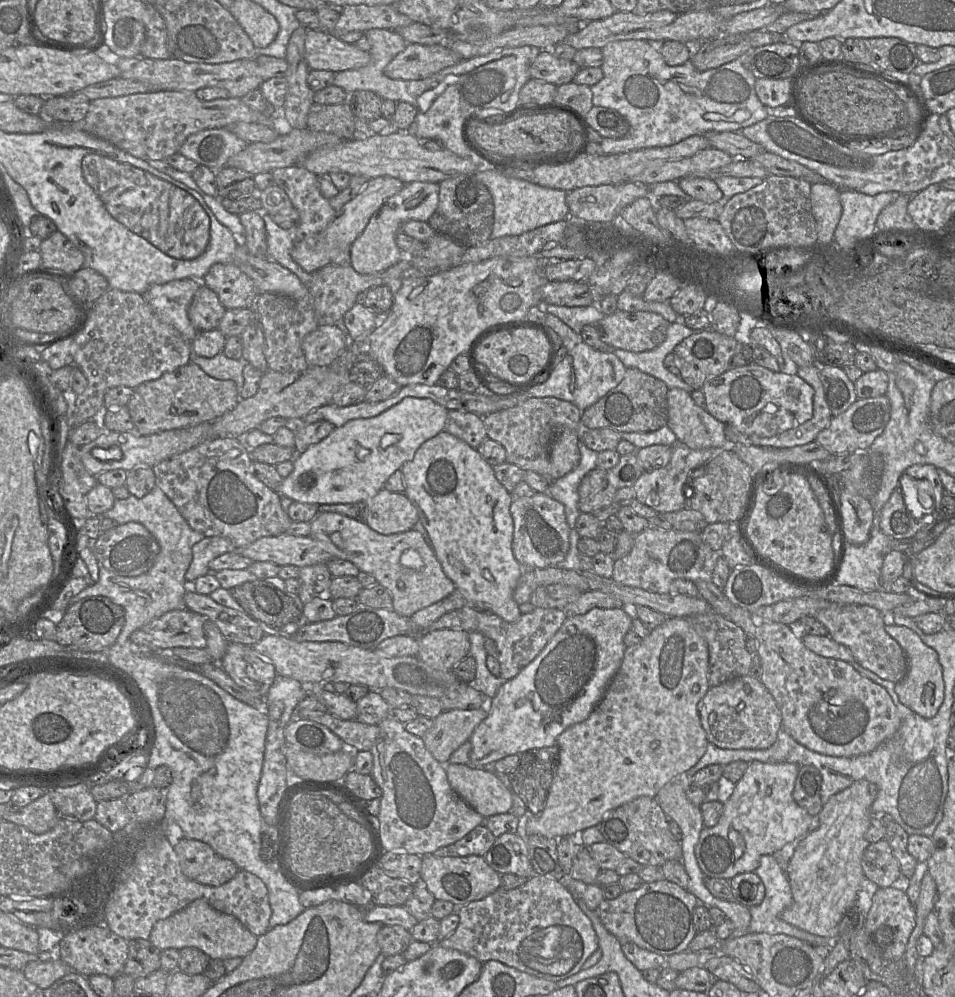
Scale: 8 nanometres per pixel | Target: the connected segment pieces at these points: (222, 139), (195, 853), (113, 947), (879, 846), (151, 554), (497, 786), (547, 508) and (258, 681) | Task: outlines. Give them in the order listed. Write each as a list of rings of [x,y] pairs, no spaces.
[[[213,128],[190,135],[179,148],[179,153],[212,170],[226,166],[232,156],[247,147],[248,143],[228,128]]]
[[[182,838],[174,849],[183,873],[205,885],[220,886],[240,870],[234,861],[220,856],[209,844],[200,840]]]
[[[93,925],[64,934],[60,941],[60,960],[72,971],[87,978],[106,975],[114,978],[123,973],[128,958],[128,941],[112,932],[106,925]]]
[[[886,839],[869,843],[862,858],[865,877],[878,887],[889,887],[900,879],[899,863]]]
[[[140,523],[118,524],[115,528],[102,532],[92,541],[92,551],[99,562],[113,573],[134,577],[147,572],[159,553],[159,545],[153,535]]]
[[[450,763],[445,771],[451,788],[483,817],[507,813],[511,809],[511,792],[491,772]]]
[[[537,492],[530,497],[514,498],[510,512],[514,522],[512,550],[524,568],[556,567],[565,560],[570,549],[570,528],[562,503],[548,493]]]
[[[229,642],[220,666],[246,690],[265,697],[277,673],[274,665],[251,645]]]

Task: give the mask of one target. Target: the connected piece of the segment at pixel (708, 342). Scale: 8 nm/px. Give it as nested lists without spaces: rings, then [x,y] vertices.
[[[704,330],[693,333],[675,348],[681,359],[680,376],[693,389],[701,389],[704,383],[729,369],[730,360],[740,350],[740,343],[728,337]]]

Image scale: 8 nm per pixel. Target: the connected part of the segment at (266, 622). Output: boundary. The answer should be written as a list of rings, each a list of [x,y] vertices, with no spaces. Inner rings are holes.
[[[258,578],[254,581],[248,581],[230,590],[220,587],[211,592],[209,596],[220,605],[249,614],[256,619],[265,635],[296,633],[301,626],[309,623],[304,616],[304,604],[299,596],[282,591],[265,579]]]

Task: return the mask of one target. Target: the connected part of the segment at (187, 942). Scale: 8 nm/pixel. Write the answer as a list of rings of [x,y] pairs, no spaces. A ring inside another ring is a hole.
[[[198,898],[182,910],[157,921],[149,941],[160,951],[181,950],[187,947],[203,951],[210,959],[244,958],[254,950],[258,937],[252,934],[236,917],[213,908],[207,900]]]

